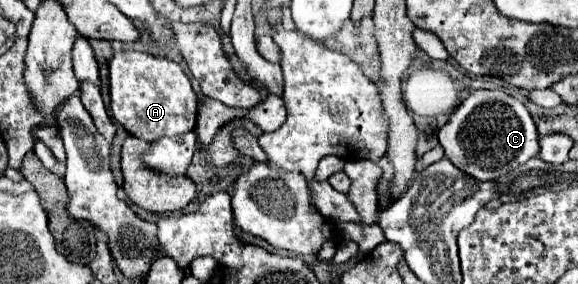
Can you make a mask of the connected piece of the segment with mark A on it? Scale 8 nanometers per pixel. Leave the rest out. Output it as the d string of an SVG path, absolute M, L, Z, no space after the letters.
M121 49L109 61L111 113L135 137L155 141L159 137L183 135L195 129L197 95L183 69L165 57Z

